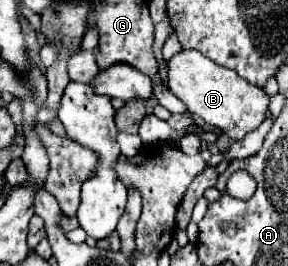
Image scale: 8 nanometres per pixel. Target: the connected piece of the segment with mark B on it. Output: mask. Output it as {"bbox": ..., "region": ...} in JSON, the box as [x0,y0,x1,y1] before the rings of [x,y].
{"bbox":[166,49,270,141],"region":[[[184,49],[176,53],[172,59],[168,59],[166,65],[168,65],[166,87],[188,107],[188,111],[196,119],[212,127],[218,127],[232,141],[242,139],[246,133],[254,131],[262,123],[268,111],[270,97],[264,95],[260,87],[254,87],[246,79],[242,79],[236,71],[216,65],[198,51],[184,51]]]}

